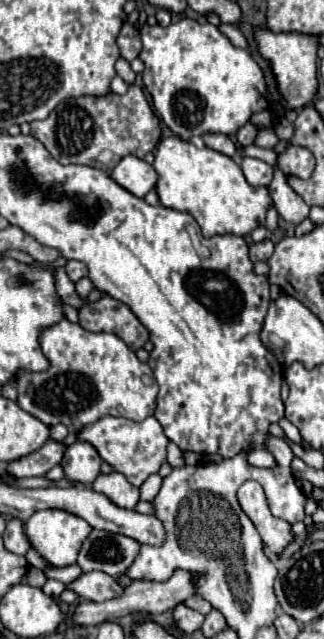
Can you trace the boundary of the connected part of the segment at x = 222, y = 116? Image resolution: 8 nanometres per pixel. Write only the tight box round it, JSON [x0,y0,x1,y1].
[140,19,266,139]

